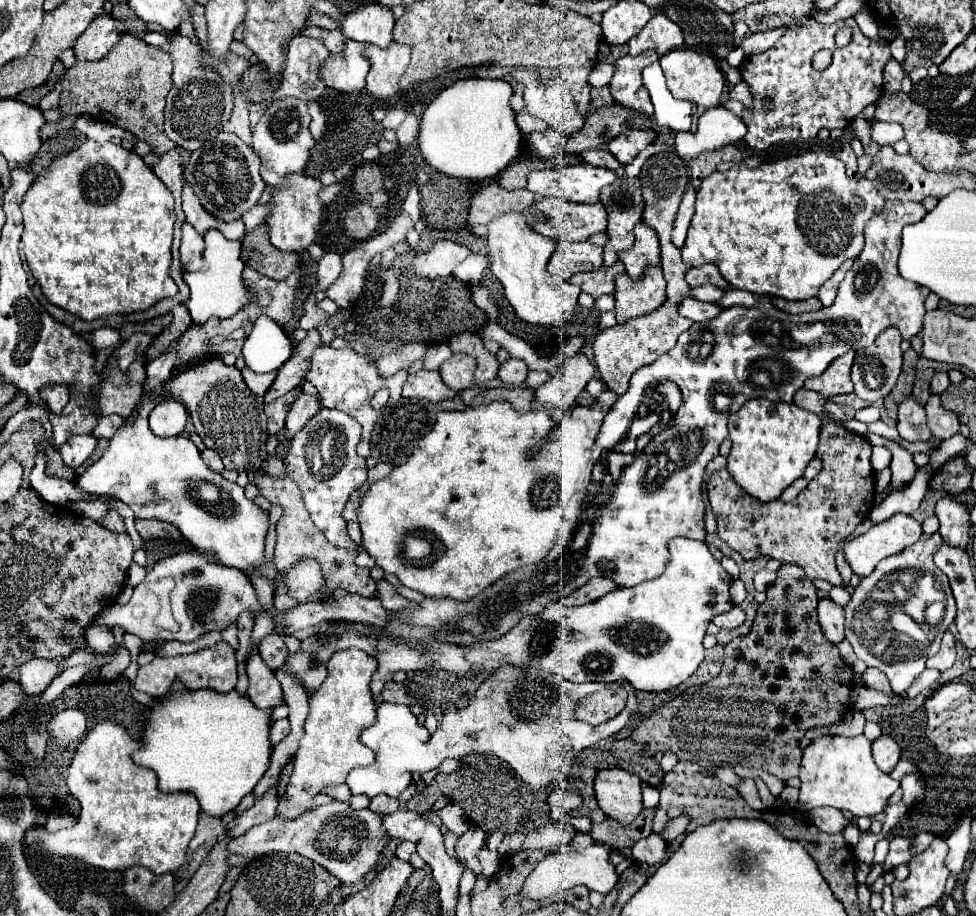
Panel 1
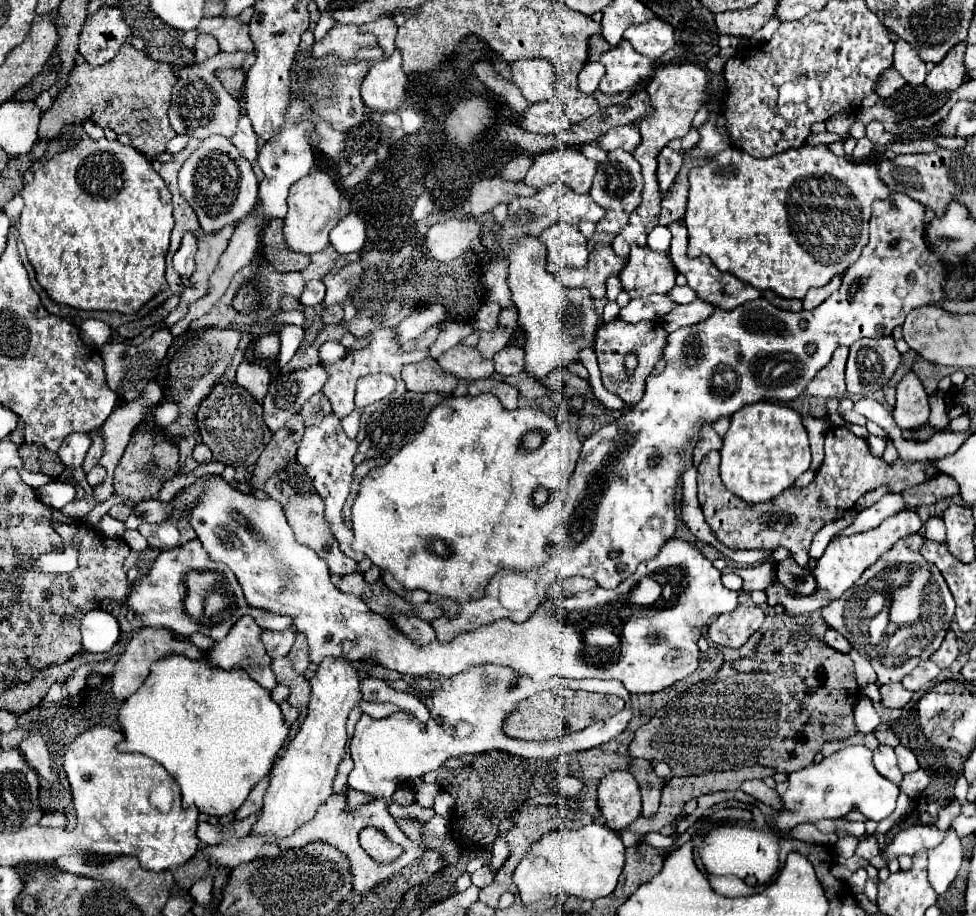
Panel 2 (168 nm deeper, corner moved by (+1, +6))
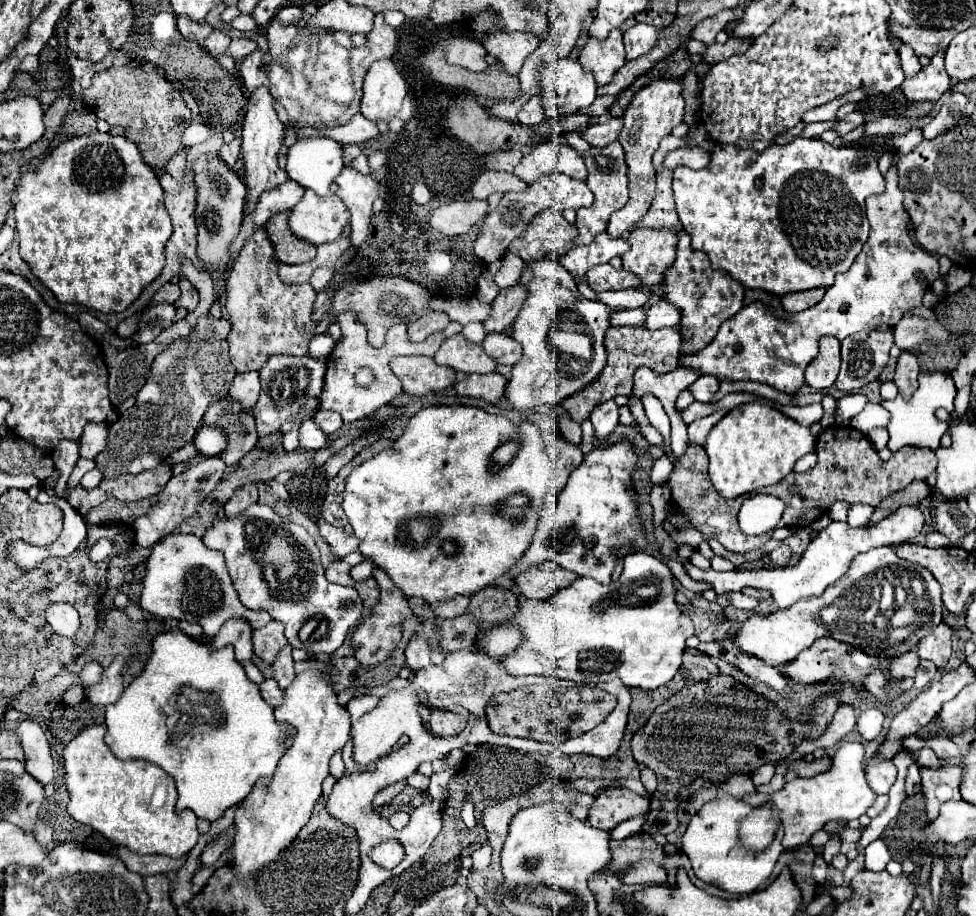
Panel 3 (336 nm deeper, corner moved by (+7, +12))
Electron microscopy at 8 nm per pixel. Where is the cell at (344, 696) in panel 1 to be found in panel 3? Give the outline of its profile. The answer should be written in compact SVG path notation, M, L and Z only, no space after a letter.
M306 670L298 674L286 688L284 704L274 710L274 716L280 718L280 722L286 720L294 724L296 734L294 742L280 758L272 780L268 784L258 782L236 812L232 862L238 878L258 872L298 836L322 796L322 782L330 774L328 762L332 754L349 739L351 725L347 709L338 704L338 694L332 682L320 670Z

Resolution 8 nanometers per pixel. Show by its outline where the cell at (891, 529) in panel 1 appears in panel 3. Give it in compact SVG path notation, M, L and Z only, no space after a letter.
M900 506L896 512L892 512L888 518L884 518L878 524L866 524L860 528L852 528L846 522L830 522L824 530L820 530L806 552L802 554L800 562L796 566L788 568L752 568L752 570L732 570L732 572L716 572L716 570L700 570L692 566L690 562L684 564L688 576L698 582L708 582L716 590L716 594L724 594L730 590L742 590L746 586L768 590L778 610L788 610L788 606L796 604L798 600L818 598L818 594L824 594L832 582L836 582L840 576L848 572L848 566L856 554L868 552L876 546L896 546L910 542L920 534L924 526L924 516L918 506Z

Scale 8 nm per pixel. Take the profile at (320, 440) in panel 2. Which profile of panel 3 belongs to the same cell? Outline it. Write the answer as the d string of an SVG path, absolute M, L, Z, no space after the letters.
M312 418L300 424L300 446L304 450L322 450L328 446L328 436L314 424Z

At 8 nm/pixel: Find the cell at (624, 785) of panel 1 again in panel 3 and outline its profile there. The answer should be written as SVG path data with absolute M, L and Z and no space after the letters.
M612 786L612 788L604 788L598 794L598 798L590 808L588 822L592 822L592 826L600 830L612 830L620 822L644 814L646 810L648 810L646 798L634 794L624 786Z

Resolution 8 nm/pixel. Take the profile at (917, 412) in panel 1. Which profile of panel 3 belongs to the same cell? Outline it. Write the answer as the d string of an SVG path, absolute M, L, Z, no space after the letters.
M902 352L896 364L896 374L894 374L894 384L898 390L908 396L910 392L916 392L918 386L918 362L912 352Z

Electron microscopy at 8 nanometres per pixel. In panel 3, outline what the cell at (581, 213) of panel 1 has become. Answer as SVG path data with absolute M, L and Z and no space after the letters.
M554 172L554 174L548 174L548 176L542 176L538 178L534 184L530 184L526 190L522 192L506 192L500 200L500 204L496 206L494 212L490 212L484 220L484 226L474 242L474 252L478 258L486 260L486 262L494 262L494 260L500 260L500 256L504 256L508 244L518 238L526 228L528 224L532 222L532 218L536 214L540 214L542 210L546 208L556 208L556 210L580 210L580 208L586 208L586 206L592 206L594 202L594 196L592 192L588 190L586 182L580 182L580 180L574 180L574 178L568 178L566 174L560 174L560 172Z

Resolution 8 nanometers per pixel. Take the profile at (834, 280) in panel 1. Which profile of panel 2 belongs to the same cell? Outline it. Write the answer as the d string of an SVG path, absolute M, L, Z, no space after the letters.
M836 276L834 280L830 280L830 284L822 286L822 288L812 288L804 298L802 298L802 306L804 310L812 310L816 306L820 306L832 292L836 292L840 288L840 282L842 282L842 276Z

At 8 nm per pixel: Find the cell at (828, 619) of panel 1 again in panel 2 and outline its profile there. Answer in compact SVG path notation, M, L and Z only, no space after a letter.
M828 630L826 632L826 644L838 652L844 652L844 654L850 654L852 646L848 644L848 640L840 634L840 632L834 632L834 630Z

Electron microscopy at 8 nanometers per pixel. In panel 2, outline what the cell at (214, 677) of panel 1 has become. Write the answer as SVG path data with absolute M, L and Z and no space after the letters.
M140 628L132 640L128 642L126 646L126 652L120 656L120 660L116 662L114 666L114 672L112 672L112 696L116 700L126 700L130 694L134 694L142 684L144 680L148 678L150 674L150 666L162 658L162 656L168 656L168 654L184 654L188 658L194 658L194 660L202 660L204 654L188 640L180 640L178 636L174 636L170 630L166 628Z

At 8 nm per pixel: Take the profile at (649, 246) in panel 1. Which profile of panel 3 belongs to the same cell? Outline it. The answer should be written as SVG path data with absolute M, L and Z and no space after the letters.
M660 78L640 88L632 98L632 102L628 104L628 108L624 110L624 116L622 116L624 128L618 142L626 152L630 200L622 210L610 216L606 232L612 238L624 238L630 230L636 228L636 222L640 222L640 218L648 212L648 206L652 204L655 196L656 186L656 170L652 166L652 154L658 150L660 140L668 136L676 124L682 122L682 116L684 116L684 98L682 98L682 82L678 78L666 78L666 80Z

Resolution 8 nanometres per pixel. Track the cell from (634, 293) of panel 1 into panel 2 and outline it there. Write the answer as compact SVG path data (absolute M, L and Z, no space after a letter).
M632 244L626 268L620 272L624 290L632 296L668 294L674 288L676 268L666 252L650 250L648 246Z

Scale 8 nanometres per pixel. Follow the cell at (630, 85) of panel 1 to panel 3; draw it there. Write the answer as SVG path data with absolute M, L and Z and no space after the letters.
M612 30L606 40L590 38L580 52L582 68L590 70L600 86L612 80L612 76L626 64L626 52L622 44L622 30Z

